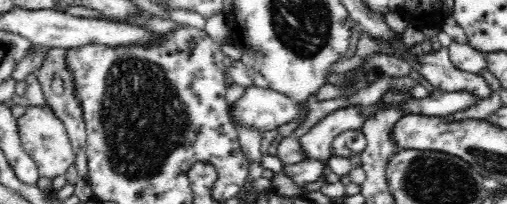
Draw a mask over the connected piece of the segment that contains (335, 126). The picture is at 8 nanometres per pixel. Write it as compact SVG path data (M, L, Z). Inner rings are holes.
M359 105L338 109L318 121L310 131L299 138L307 157L326 161L331 156L331 143L345 131L362 130L367 121Z

